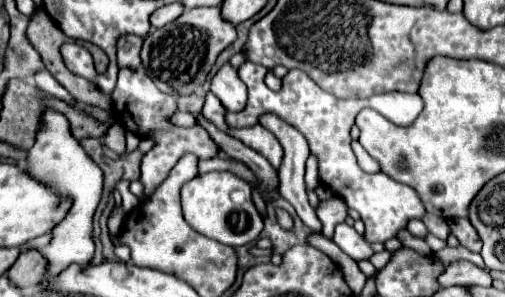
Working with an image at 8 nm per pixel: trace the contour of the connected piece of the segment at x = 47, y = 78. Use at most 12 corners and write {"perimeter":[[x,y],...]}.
{"perimeter":[[46,71],[37,73],[37,87],[70,105],[68,91]]}

